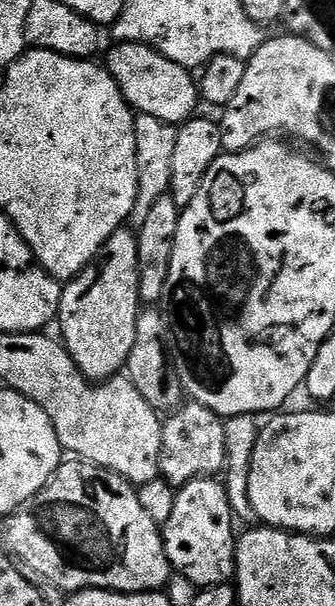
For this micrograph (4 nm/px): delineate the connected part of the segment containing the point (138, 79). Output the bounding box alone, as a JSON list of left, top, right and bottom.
[106,43,200,125]

